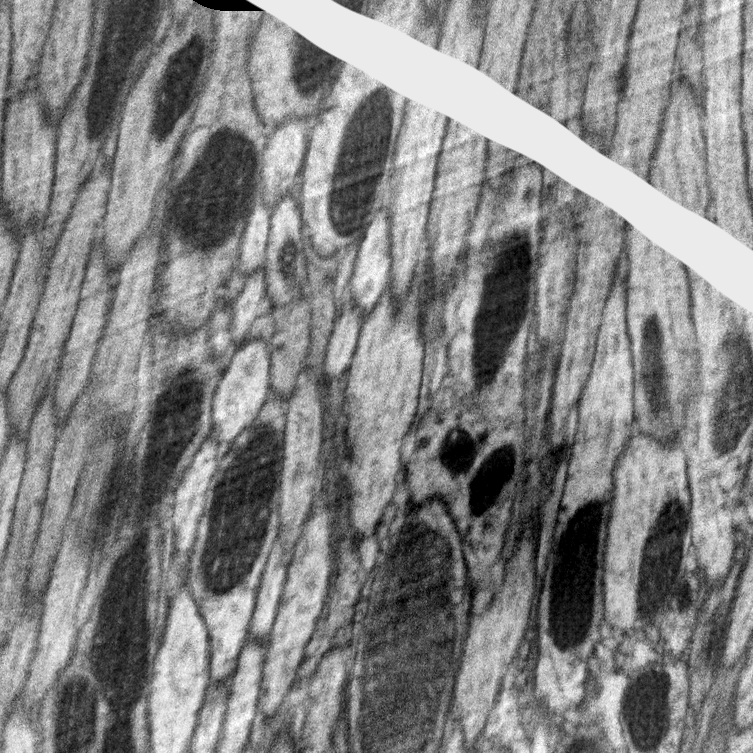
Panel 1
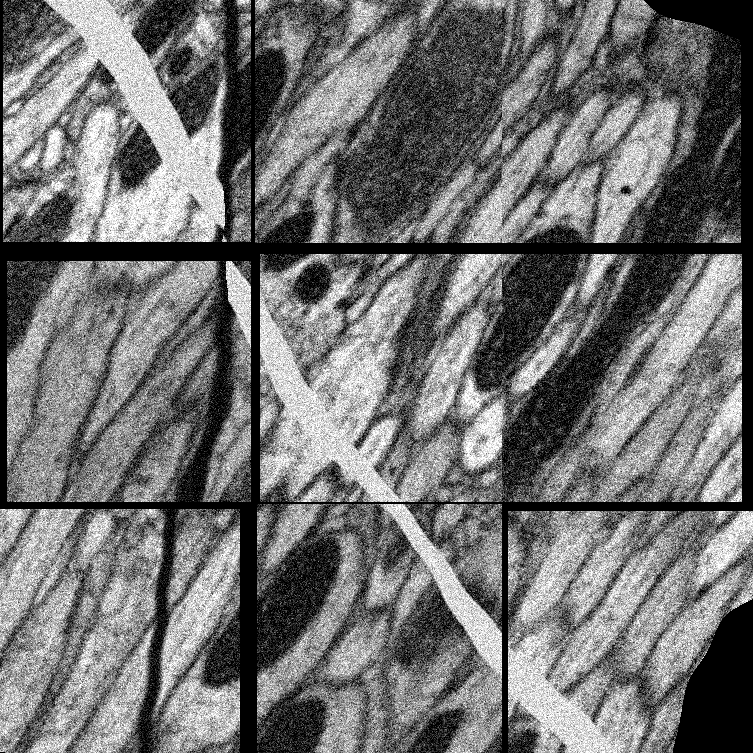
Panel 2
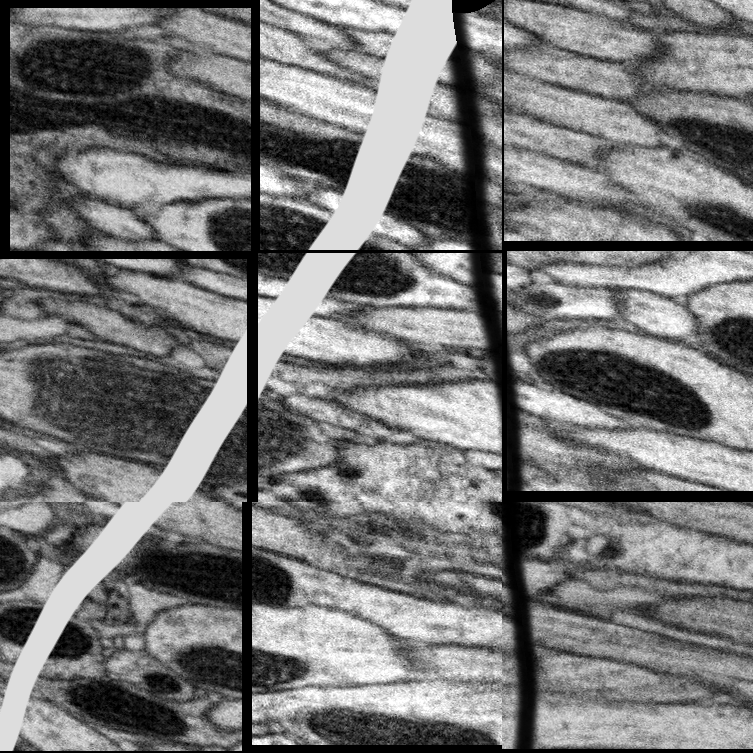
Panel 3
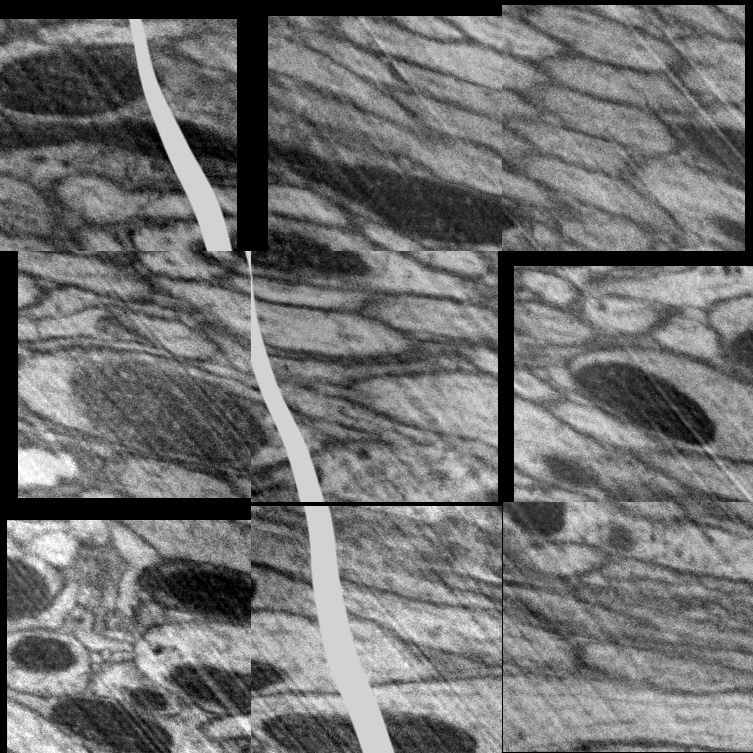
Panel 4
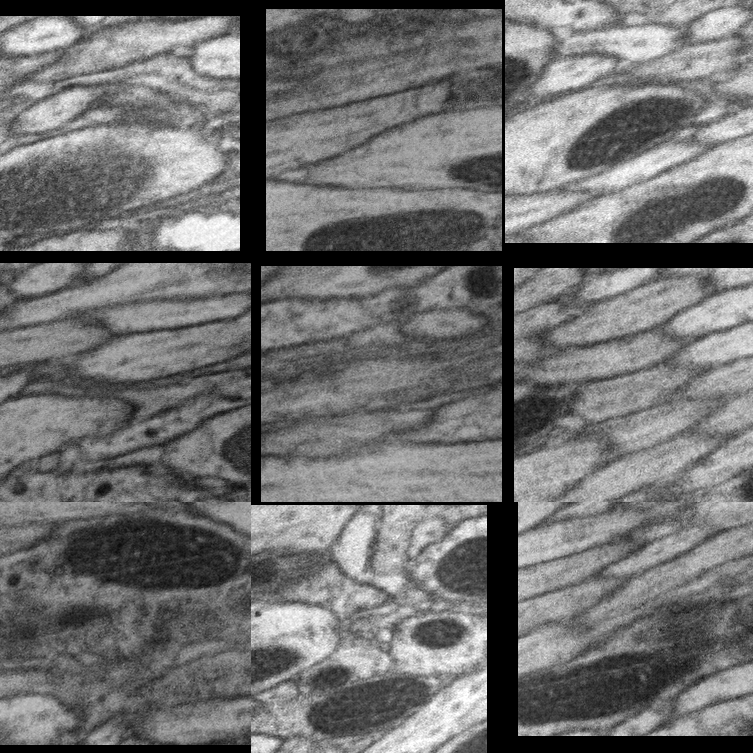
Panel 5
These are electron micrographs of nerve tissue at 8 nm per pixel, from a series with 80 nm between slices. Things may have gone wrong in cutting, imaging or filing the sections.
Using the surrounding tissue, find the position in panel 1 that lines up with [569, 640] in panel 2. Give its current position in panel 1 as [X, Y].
[107, 208]

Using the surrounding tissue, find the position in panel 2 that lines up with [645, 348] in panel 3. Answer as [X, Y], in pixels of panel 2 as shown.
[315, 643]

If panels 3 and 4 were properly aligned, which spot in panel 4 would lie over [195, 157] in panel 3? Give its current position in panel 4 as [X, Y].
[164, 178]

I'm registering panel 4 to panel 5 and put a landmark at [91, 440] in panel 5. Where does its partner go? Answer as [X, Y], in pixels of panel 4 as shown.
[422, 422]

